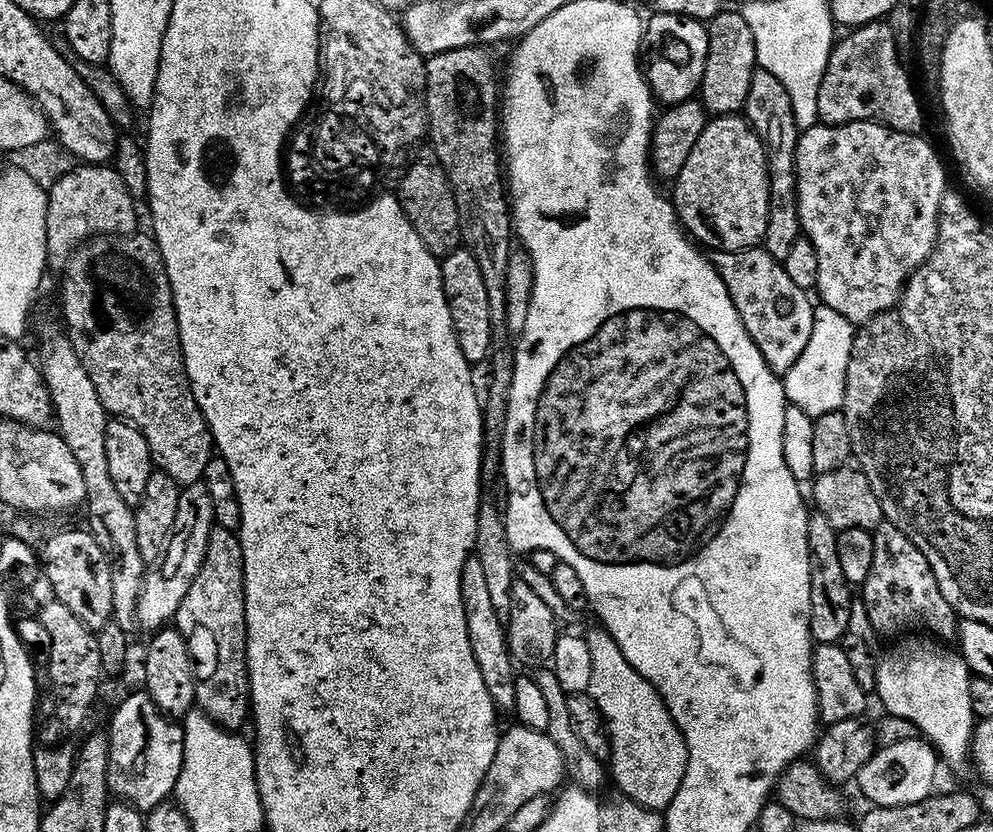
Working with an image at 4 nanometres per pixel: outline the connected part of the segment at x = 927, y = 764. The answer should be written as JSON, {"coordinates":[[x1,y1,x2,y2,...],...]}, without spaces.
{"coordinates":[[923,739,889,743,889,748,881,747,872,760,861,770,858,777,859,783,864,783,864,796,869,800,869,805,877,808,901,808,911,804,921,804,933,795,932,787,936,784,936,760,938,753,931,744]]}

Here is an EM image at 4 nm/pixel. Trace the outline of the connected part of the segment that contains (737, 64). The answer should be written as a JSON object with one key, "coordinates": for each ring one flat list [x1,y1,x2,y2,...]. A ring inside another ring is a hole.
{"coordinates":[[717,18,707,25,708,61,702,85,702,103,709,113,716,116,730,116,745,111,748,92,752,88,752,74,758,68,758,55,751,30,739,19,724,19]]}

